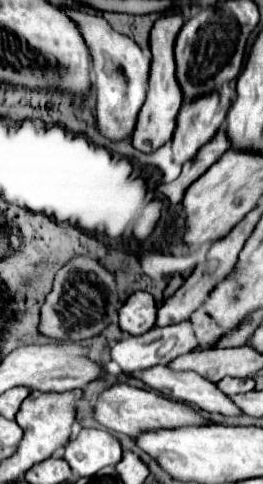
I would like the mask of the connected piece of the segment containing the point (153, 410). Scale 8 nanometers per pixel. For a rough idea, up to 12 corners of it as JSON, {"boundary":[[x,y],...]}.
{"boundary":[[113,384],[93,400],[101,426],[145,430],[205,424],[155,392]]}

